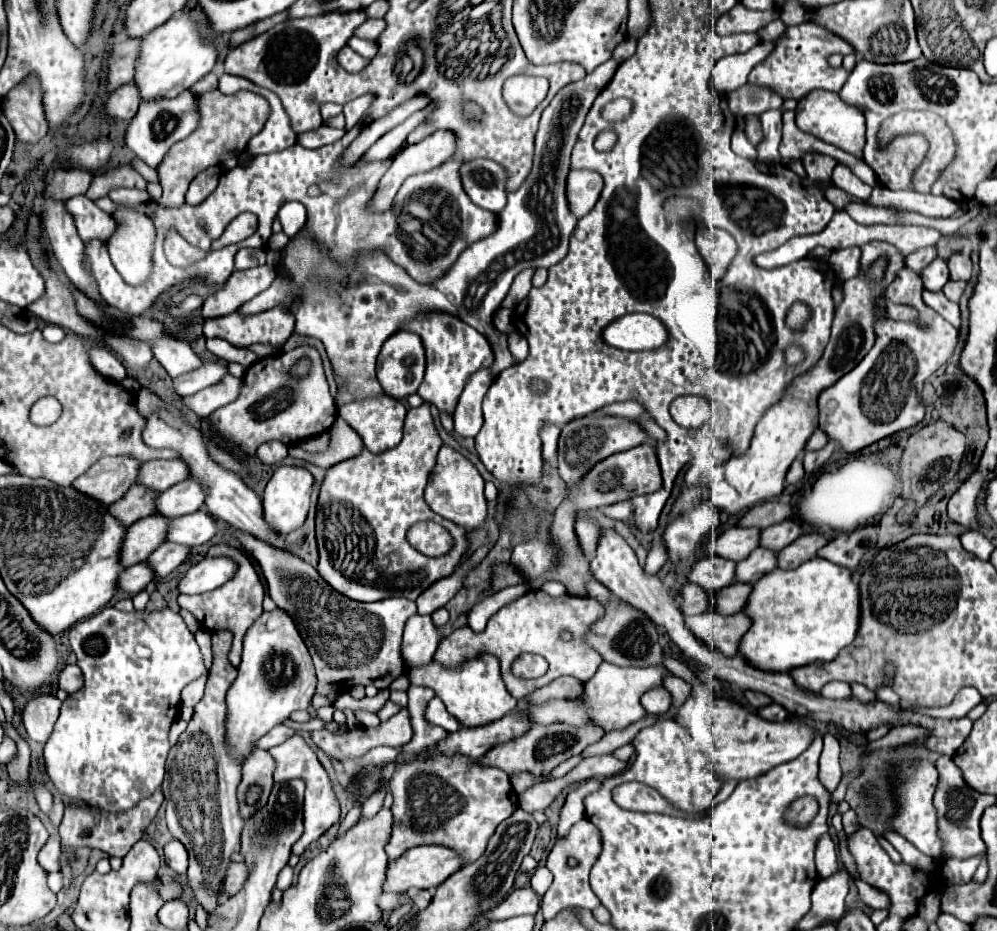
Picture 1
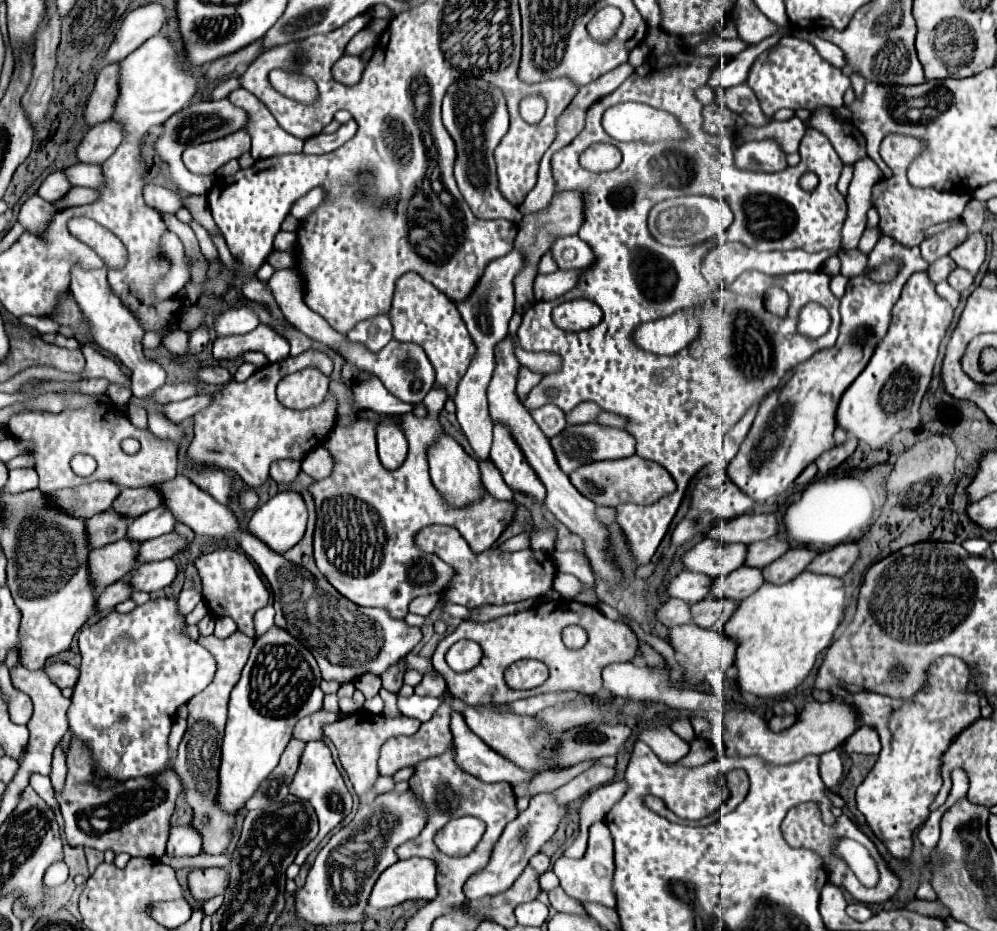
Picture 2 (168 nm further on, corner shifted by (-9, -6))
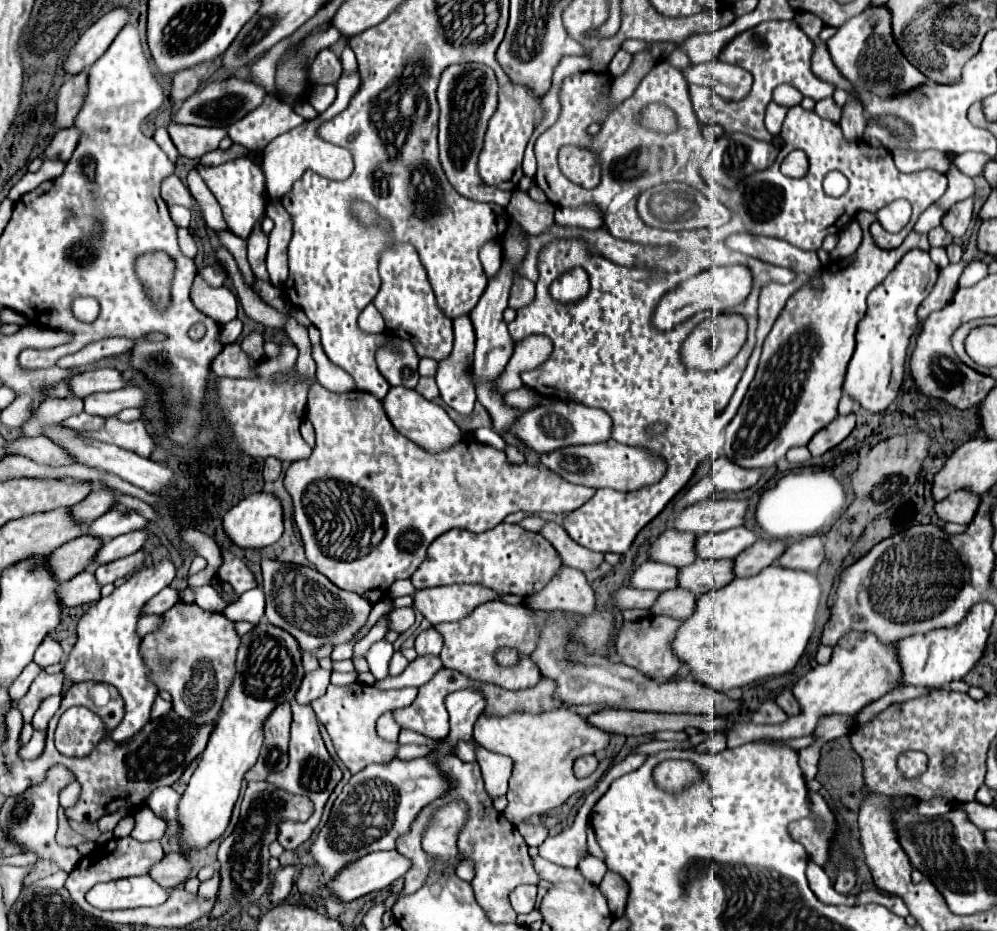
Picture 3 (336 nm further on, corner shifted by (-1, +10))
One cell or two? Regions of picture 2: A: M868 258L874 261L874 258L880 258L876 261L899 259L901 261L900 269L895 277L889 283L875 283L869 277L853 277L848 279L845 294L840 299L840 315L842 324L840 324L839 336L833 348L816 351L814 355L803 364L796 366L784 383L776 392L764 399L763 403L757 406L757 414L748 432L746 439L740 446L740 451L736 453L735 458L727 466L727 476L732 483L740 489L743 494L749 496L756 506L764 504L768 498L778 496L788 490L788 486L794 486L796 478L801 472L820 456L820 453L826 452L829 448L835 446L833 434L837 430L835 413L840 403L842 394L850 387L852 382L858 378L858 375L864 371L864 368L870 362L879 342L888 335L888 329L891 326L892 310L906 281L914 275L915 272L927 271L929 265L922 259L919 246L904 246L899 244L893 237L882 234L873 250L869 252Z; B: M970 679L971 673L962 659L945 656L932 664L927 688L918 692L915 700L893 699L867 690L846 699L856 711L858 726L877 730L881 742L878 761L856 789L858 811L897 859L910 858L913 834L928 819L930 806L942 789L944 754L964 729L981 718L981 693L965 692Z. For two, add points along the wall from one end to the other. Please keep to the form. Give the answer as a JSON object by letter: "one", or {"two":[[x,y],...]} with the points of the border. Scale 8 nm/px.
{"A":"one","B":"one"}

